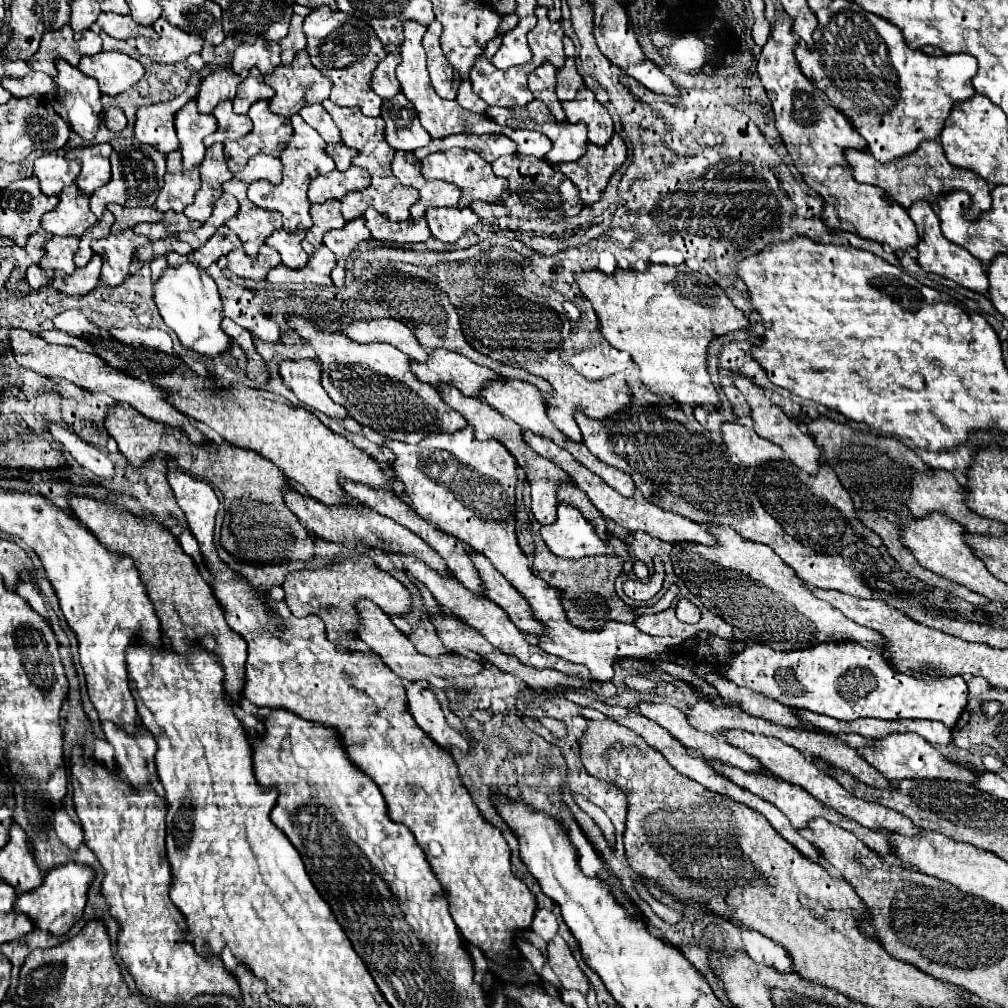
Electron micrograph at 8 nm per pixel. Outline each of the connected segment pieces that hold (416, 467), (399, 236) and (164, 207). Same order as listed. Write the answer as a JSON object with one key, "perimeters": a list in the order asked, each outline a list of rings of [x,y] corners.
{"perimeters":[[[[468,425],[452,435],[428,435],[418,445],[386,441],[384,447],[398,455],[394,473],[402,483],[406,497],[412,501],[414,511],[430,525],[488,557],[492,565],[528,599],[536,619],[546,623],[546,633],[540,637],[540,647],[544,651],[586,665],[594,675],[594,681],[608,681],[614,675],[614,657],[652,657],[660,655],[660,651],[672,651],[672,643],[682,643],[682,639],[674,637],[652,637],[632,623],[606,621],[600,629],[580,629],[568,621],[564,605],[560,603],[560,589],[550,587],[530,571],[528,557],[518,545],[514,511],[518,463],[498,439],[478,441],[474,429]]],[[[368,209],[364,213],[368,229],[372,231],[372,237],[376,241],[388,241],[388,243],[400,243],[400,245],[412,245],[412,243],[420,243],[426,241],[428,237],[432,237],[432,233],[428,231],[428,223],[426,219],[408,219],[408,221],[390,221],[388,217],[380,215],[374,209]]],[[[174,151],[166,155],[168,171],[164,175],[164,187],[154,203],[154,207],[162,213],[174,211],[180,213],[186,205],[194,201],[196,191],[200,189],[200,175],[198,171],[184,171],[182,169],[182,155]]]]}

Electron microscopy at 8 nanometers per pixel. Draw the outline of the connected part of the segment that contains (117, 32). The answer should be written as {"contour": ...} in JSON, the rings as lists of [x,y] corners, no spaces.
{"contour":[[[102,13],[96,21],[104,33],[114,39],[132,39],[132,37],[148,37],[156,39],[156,31],[152,27],[138,25],[130,15],[116,15],[116,13]]]}

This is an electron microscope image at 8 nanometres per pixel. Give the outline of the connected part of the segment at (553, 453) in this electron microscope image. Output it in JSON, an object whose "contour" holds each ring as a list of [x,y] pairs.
{"contour":[[[524,431],[524,439],[526,439],[526,443],[528,443],[536,453],[544,455],[546,459],[550,459],[552,463],[556,463],[558,467],[562,467],[562,469],[574,479],[576,487],[584,489],[584,493],[590,497],[590,501],[596,505],[596,509],[598,509],[604,517],[616,521],[620,527],[624,527],[624,529],[628,529],[628,531],[644,531],[644,533],[648,533],[648,535],[652,535],[652,537],[656,537],[656,539],[662,539],[662,541],[666,541],[666,543],[672,543],[672,545],[684,543],[684,541],[688,541],[688,543],[702,543],[702,545],[710,545],[710,547],[716,547],[716,545],[718,545],[718,543],[716,543],[716,537],[714,537],[704,525],[698,525],[698,523],[694,523],[694,521],[690,521],[690,519],[686,519],[686,517],[682,517],[682,515],[664,511],[662,507],[658,507],[658,505],[650,503],[648,499],[644,499],[638,489],[636,489],[636,499],[624,499],[618,491],[614,491],[608,483],[604,483],[604,481],[602,481],[598,475],[594,475],[588,467],[580,465],[566,449],[556,447],[552,441],[548,441],[548,439],[544,439],[544,437],[538,437],[538,435],[530,433],[530,431]]]}

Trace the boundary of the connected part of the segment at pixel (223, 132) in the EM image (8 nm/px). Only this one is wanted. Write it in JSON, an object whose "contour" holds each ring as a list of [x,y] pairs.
{"contour":[[[232,101],[220,103],[220,107],[216,107],[214,111],[214,117],[218,121],[218,129],[204,141],[206,147],[224,139],[242,139],[252,129],[252,121],[248,119],[248,115],[236,115],[232,111]]]}

